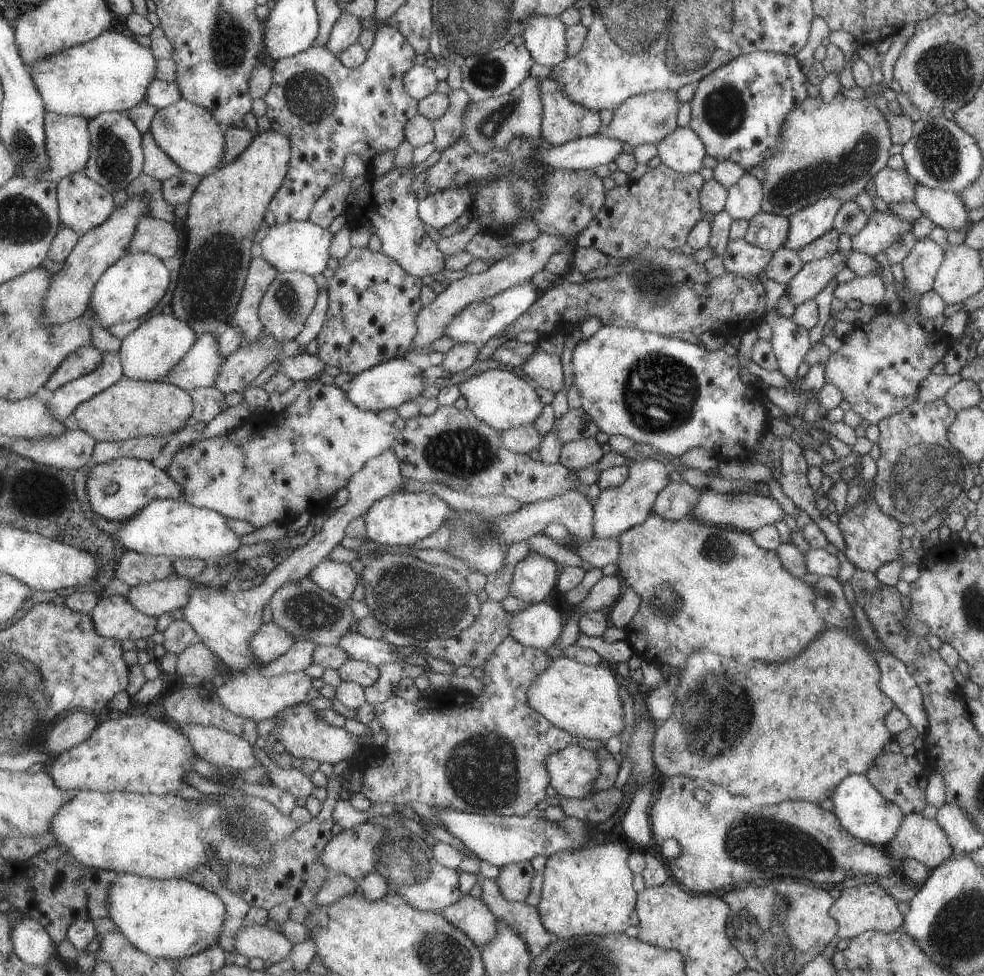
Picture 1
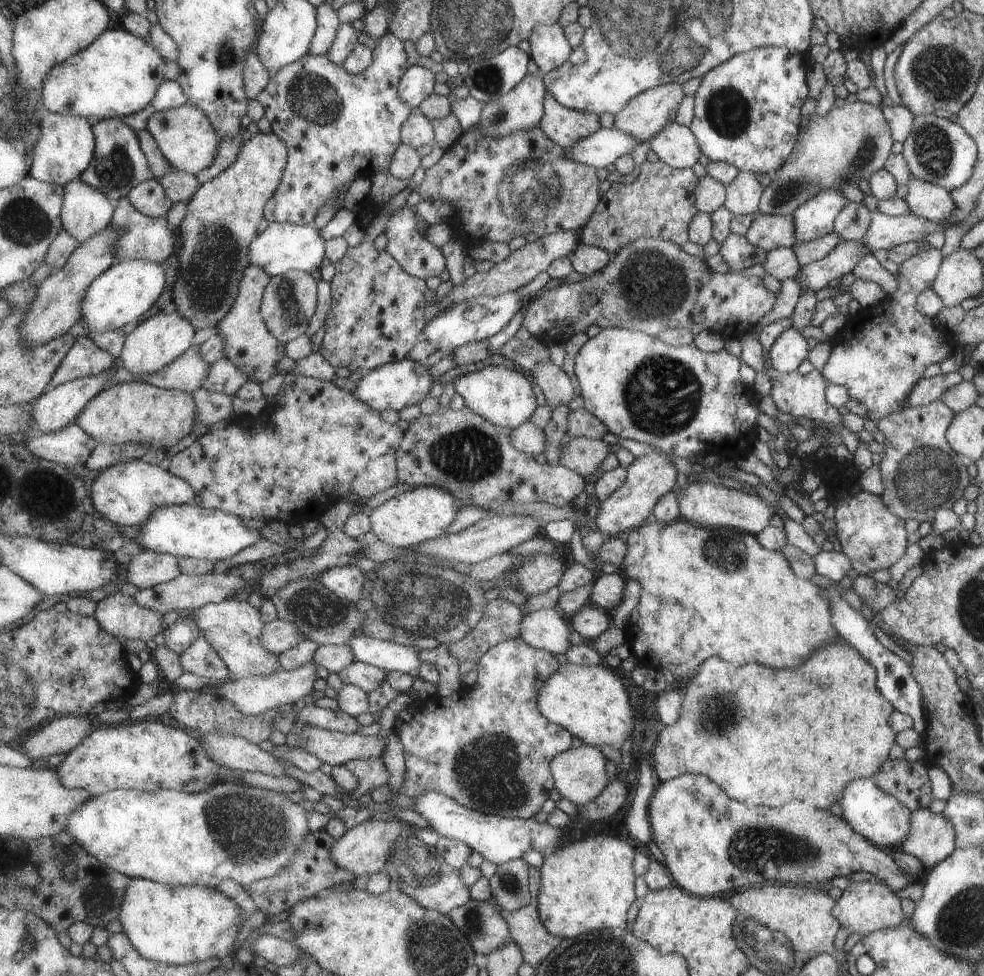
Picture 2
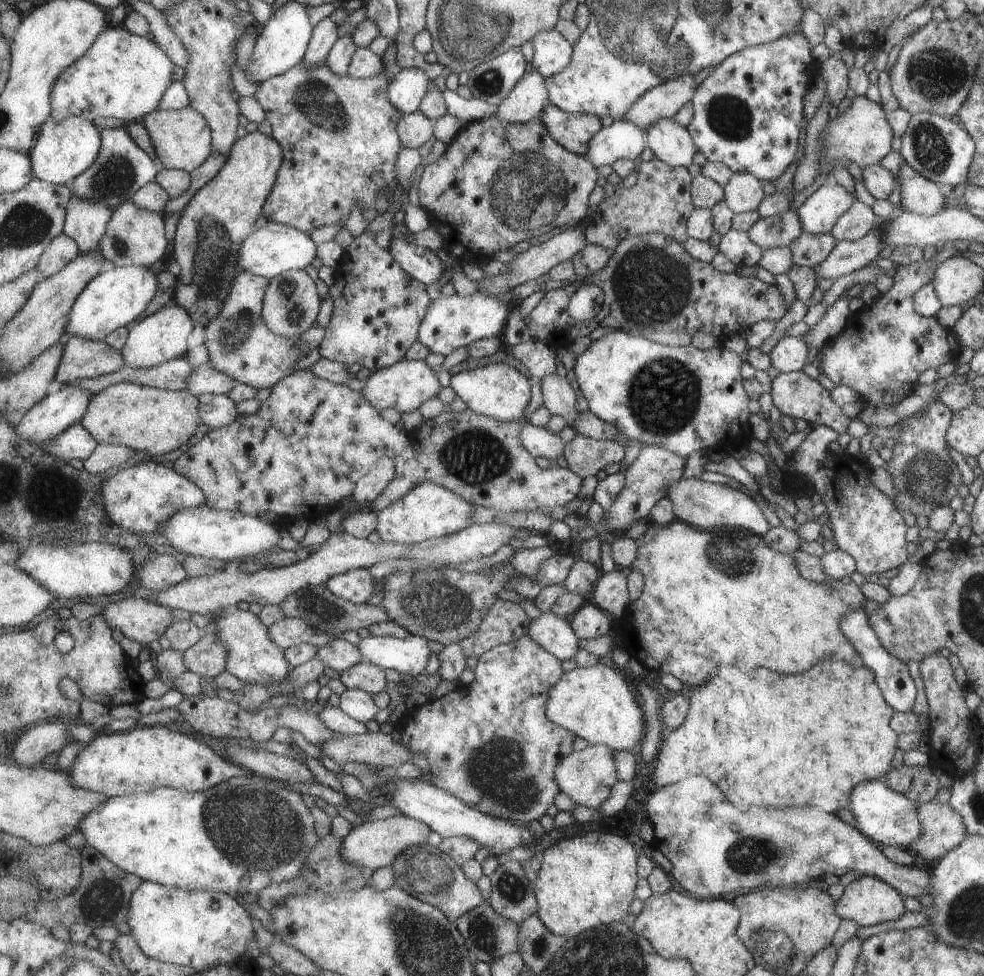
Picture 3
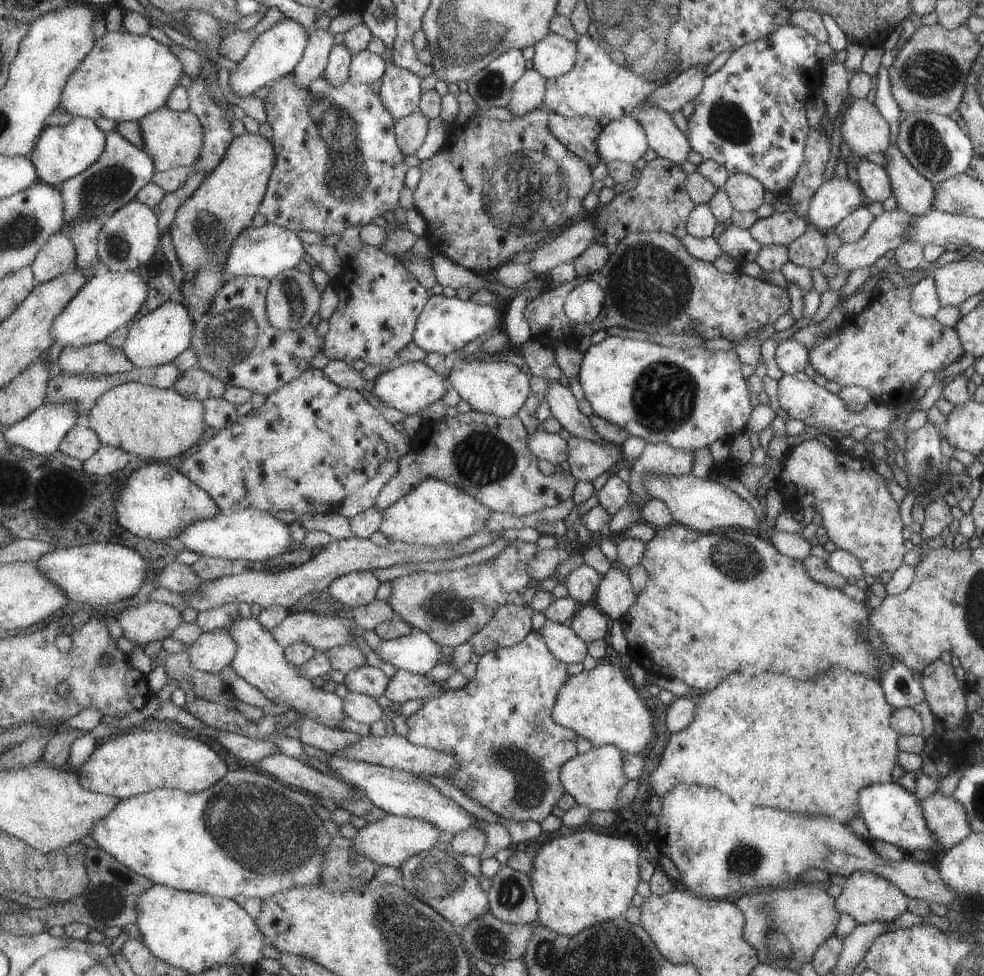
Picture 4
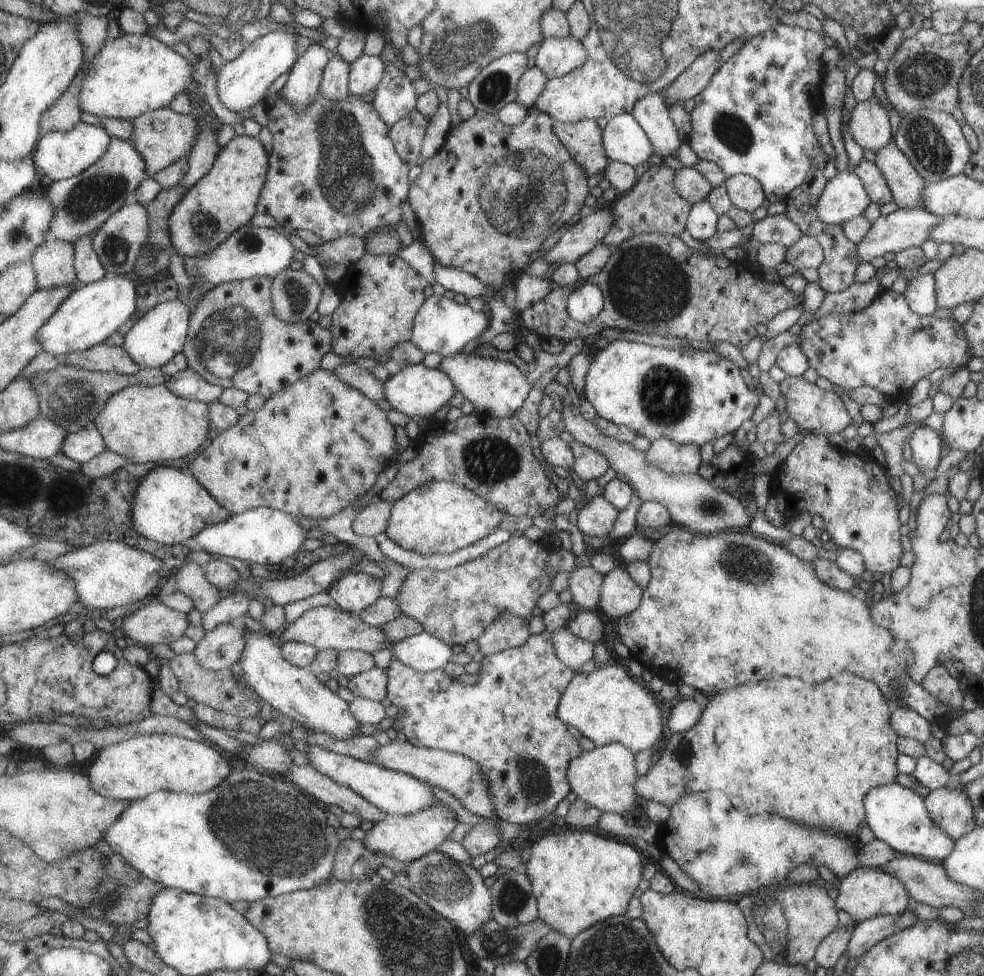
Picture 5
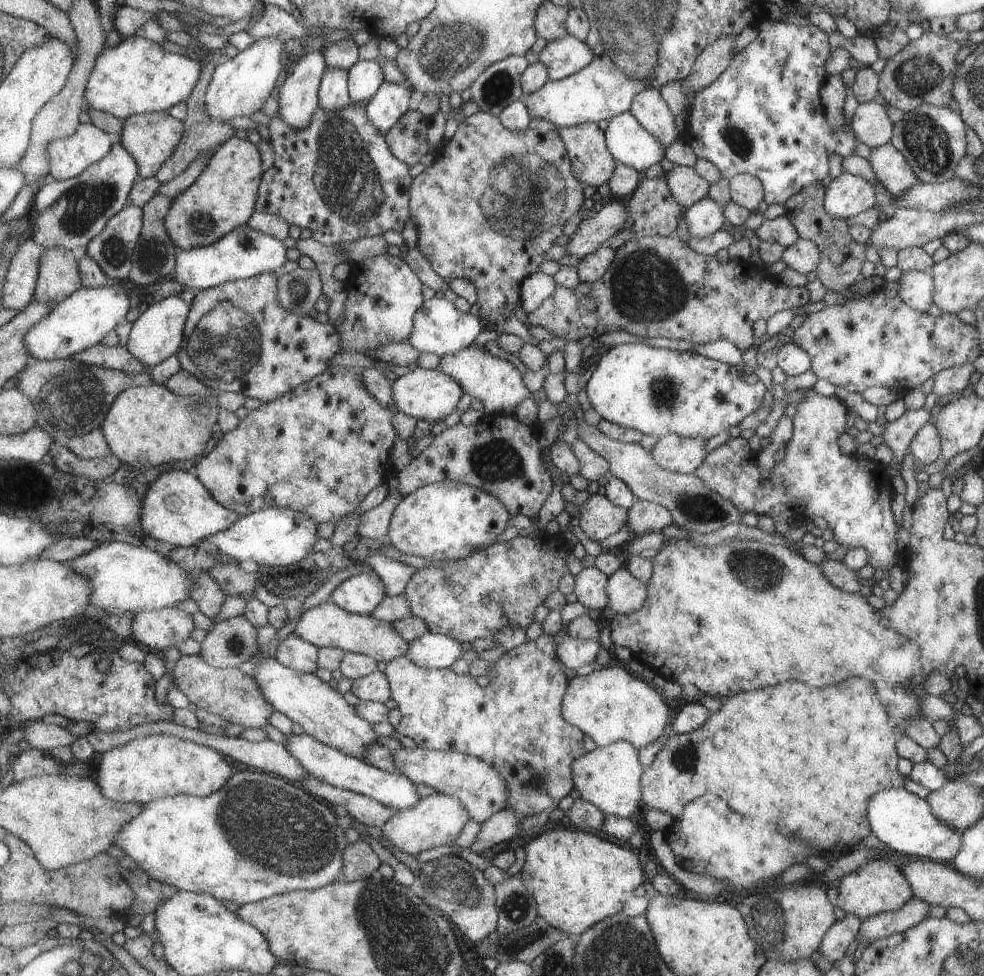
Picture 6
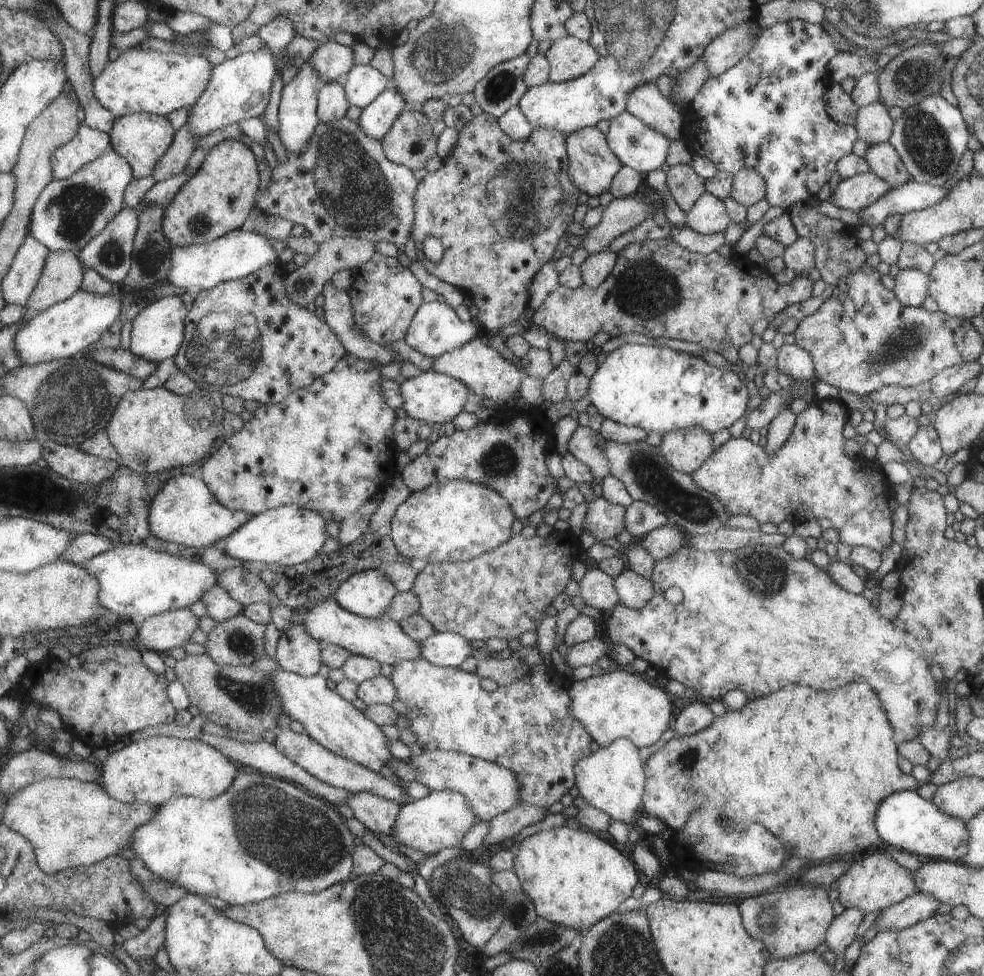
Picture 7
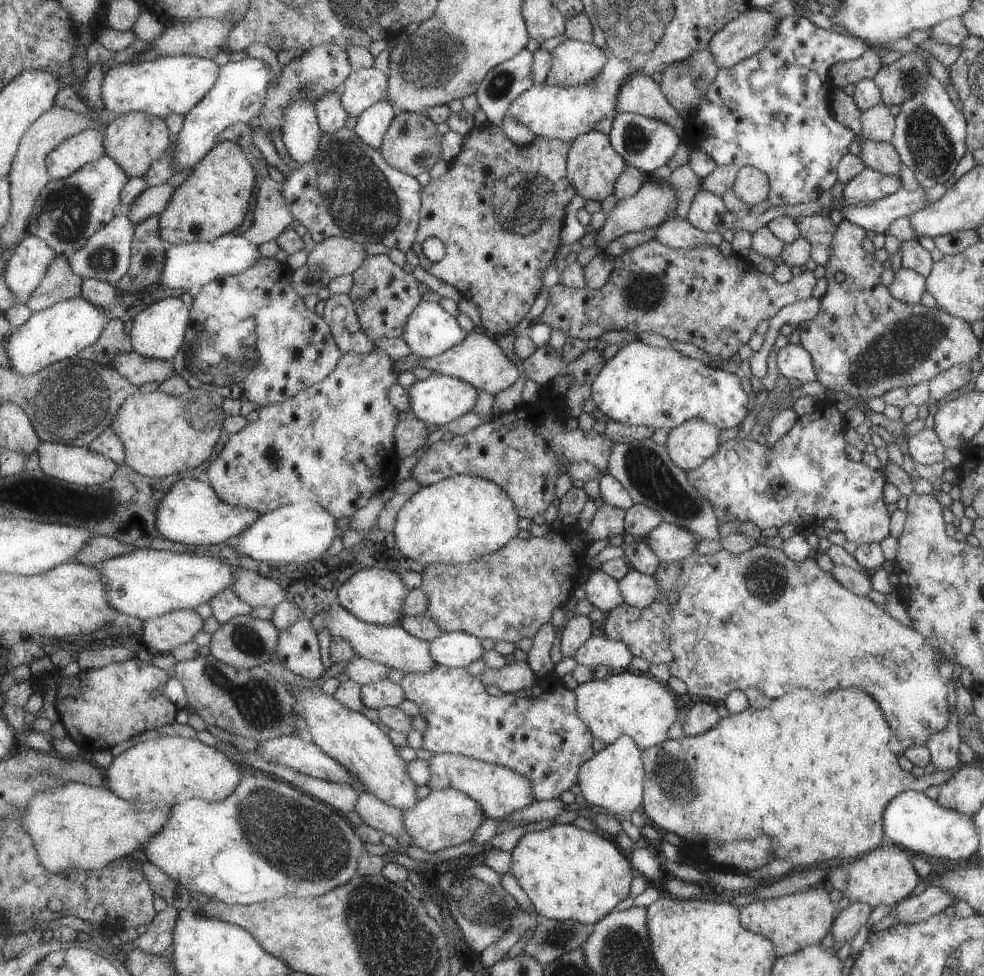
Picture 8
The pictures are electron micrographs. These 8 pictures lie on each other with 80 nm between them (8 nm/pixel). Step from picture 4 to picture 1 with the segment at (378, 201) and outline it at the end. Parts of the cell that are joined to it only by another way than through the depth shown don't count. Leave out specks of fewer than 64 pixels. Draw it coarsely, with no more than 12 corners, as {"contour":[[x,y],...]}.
{"contour":[[397,27],[345,66],[315,46],[263,98],[292,159],[266,226],[309,221],[349,154],[397,150],[420,102]]}

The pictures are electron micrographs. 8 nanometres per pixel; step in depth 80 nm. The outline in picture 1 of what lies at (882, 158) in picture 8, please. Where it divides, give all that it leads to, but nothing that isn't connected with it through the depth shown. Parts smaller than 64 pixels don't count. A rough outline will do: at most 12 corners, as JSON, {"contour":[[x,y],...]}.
{"contour":[[916,183],[912,202],[946,230],[961,230],[967,210],[959,194]]}

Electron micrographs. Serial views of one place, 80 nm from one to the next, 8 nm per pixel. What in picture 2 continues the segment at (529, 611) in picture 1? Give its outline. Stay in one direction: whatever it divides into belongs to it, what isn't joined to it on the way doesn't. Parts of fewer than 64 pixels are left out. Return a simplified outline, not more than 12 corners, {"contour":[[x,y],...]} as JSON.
{"contour":[[557,606],[528,613],[521,638],[563,654],[571,629]]}

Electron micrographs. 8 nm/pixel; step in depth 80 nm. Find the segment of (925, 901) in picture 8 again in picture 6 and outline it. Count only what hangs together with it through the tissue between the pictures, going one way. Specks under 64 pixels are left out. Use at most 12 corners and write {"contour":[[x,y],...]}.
{"contour":[[912,896],[897,910],[866,918],[858,944],[903,932],[927,917]]}

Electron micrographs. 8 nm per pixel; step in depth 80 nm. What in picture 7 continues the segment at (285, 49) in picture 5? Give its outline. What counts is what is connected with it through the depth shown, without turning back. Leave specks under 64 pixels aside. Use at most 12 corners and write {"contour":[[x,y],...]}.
{"contour":[[270,47],[215,66],[190,111],[201,139],[261,116],[281,65]]}

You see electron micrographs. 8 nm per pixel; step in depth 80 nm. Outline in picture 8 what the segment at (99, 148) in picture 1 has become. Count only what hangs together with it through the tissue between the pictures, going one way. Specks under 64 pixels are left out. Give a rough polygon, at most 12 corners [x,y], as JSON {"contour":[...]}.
{"contour":[[109,154],[51,179],[28,232],[59,253],[115,217],[130,178]]}

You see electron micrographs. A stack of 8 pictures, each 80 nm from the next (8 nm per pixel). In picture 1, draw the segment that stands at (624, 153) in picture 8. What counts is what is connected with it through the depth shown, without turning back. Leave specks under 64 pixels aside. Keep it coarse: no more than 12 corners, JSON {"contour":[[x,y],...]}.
{"contour":[[597,133],[543,146],[534,159],[554,169],[593,169],[621,153]]}

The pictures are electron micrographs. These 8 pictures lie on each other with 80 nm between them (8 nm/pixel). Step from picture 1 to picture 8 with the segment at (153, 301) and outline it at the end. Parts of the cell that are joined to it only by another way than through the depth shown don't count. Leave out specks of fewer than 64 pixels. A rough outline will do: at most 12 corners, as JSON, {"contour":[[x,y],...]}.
{"contour":[[79,296],[32,313],[6,342],[29,377],[77,357],[111,320]]}

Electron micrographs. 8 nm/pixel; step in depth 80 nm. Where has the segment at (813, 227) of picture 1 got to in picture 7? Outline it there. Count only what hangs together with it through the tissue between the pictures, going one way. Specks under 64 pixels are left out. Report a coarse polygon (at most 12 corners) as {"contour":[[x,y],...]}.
{"contour":[[873,171],[841,179],[837,208],[857,212],[891,190]]}

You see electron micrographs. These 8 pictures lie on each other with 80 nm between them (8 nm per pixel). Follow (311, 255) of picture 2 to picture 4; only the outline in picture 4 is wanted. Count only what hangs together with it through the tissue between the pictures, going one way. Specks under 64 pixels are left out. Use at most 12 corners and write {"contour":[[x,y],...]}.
{"contour":[[247,228],[225,262],[226,278],[270,282],[306,255],[296,231]]}

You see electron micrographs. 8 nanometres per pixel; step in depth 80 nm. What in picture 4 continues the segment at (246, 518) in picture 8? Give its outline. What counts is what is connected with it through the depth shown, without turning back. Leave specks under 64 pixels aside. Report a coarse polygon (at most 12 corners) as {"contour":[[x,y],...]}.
{"contour":[[147,461],[119,490],[119,520],[161,541],[220,510],[179,469]]}

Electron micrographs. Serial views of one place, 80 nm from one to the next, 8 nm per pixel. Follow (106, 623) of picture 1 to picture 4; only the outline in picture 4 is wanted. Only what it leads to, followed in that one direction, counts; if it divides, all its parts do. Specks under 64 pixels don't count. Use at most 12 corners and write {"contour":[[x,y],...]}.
{"contour":[[152,600],[115,616],[136,647],[162,642],[183,625],[177,608]]}

